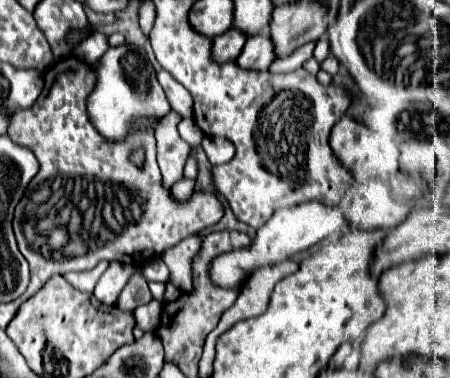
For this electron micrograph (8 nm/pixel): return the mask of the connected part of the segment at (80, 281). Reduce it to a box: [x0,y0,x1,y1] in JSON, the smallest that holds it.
[65,262,107,292]

